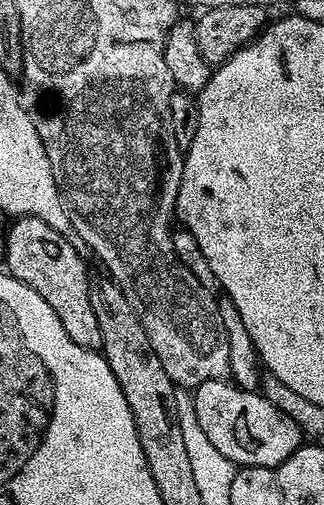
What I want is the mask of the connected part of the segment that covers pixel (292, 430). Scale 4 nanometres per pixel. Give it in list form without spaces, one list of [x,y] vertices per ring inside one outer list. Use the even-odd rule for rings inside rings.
[[[220,379],[218,381],[206,381],[195,387],[193,393],[195,404],[195,416],[198,417],[198,424],[202,427],[202,432],[210,439],[210,444],[217,448],[222,456],[226,456],[239,467],[274,467],[280,466],[288,459],[304,440],[300,427],[286,413],[282,413],[276,406],[270,404],[261,393],[257,391],[247,392],[241,390],[229,381]]]

